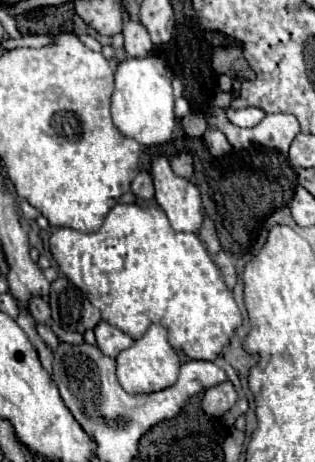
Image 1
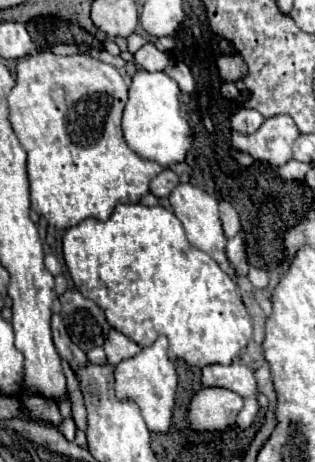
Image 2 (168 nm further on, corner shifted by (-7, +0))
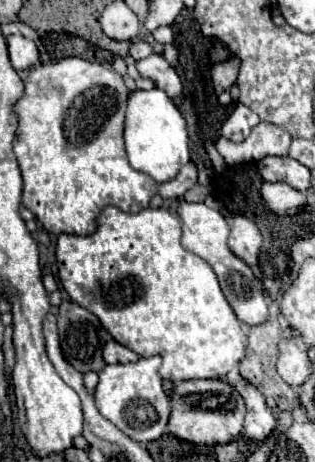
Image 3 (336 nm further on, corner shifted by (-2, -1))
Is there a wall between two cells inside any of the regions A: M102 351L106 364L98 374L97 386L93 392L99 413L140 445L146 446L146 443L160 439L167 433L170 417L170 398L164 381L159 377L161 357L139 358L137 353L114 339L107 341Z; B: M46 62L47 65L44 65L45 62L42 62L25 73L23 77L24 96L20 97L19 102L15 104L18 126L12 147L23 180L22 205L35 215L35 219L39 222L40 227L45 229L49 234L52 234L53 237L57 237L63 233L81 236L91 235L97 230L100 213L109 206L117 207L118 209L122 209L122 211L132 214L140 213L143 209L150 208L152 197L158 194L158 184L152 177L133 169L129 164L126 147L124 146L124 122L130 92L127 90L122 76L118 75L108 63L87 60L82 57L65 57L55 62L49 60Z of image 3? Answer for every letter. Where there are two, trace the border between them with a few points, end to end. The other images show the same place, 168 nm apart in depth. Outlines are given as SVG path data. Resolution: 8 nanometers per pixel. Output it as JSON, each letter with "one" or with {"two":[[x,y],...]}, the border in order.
{"A":{"two":[[139,358],[131,362],[106,364]]},"B":"one"}

